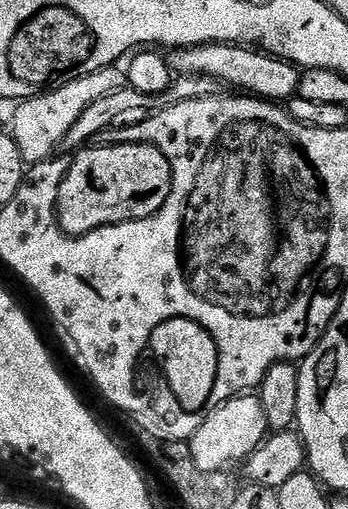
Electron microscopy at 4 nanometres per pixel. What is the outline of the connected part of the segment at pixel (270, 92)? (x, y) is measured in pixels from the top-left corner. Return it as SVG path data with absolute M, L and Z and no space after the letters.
M190 45L187 47L176 47L171 50L170 64L177 74L190 77L210 77L213 82L225 81L233 85L233 90L243 91L248 95L271 101L273 103L288 103L300 92L301 70L293 65L291 61L285 61L283 57L274 57L271 53L257 51L252 47L243 45Z

